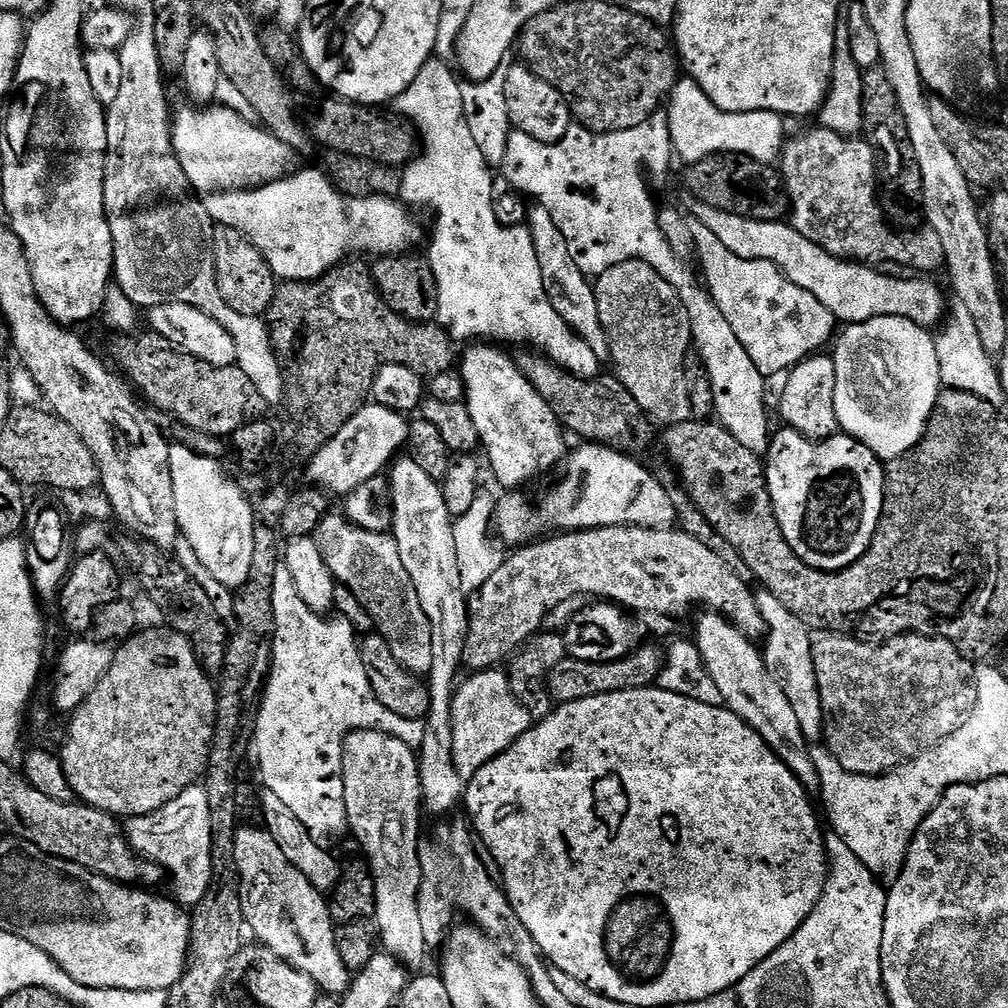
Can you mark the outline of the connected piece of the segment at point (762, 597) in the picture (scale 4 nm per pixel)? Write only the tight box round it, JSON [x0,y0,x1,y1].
[756,591,824,742]

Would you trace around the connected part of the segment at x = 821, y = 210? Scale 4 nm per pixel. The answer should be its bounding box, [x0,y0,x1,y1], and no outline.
[778,126,945,274]

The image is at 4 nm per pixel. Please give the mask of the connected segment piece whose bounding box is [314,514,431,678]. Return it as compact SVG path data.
M329 514L316 527L314 539L337 585L348 587L355 598L362 602L362 606L370 612L375 624L375 631L384 635L384 640L388 643L393 658L404 667L401 669L413 676L427 677L431 670L431 623L427 620L425 611L422 610L414 582L402 564L401 555L393 537L383 532L371 532L359 528L352 524L344 514L339 514L339 516Z

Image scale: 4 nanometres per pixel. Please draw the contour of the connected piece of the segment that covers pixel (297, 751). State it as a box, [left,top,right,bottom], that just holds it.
[254,566,424,842]

